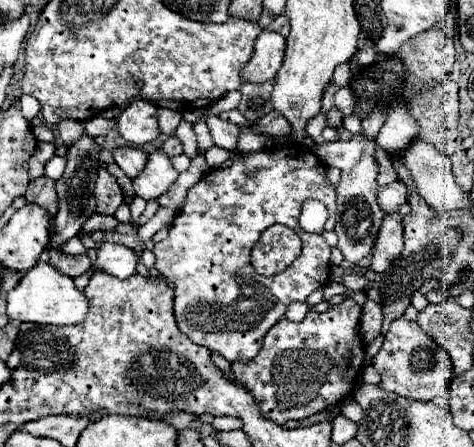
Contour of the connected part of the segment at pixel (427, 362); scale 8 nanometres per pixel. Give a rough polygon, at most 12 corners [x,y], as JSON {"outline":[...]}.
{"outline":[[391,322],[373,366],[399,396],[449,390],[449,352],[417,322]]}

